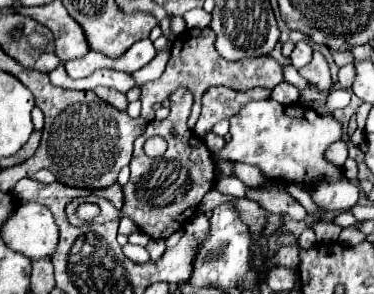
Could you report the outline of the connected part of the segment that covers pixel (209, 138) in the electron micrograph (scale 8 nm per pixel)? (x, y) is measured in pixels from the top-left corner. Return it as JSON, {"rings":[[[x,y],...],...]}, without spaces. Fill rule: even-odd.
{"rings":[[[209,131],[207,135],[203,135],[203,137],[201,137],[201,141],[207,145],[207,149],[209,149],[211,153],[217,153],[217,151],[225,145],[225,139],[223,139],[223,137],[219,137],[219,135],[215,135],[213,131]]]}

